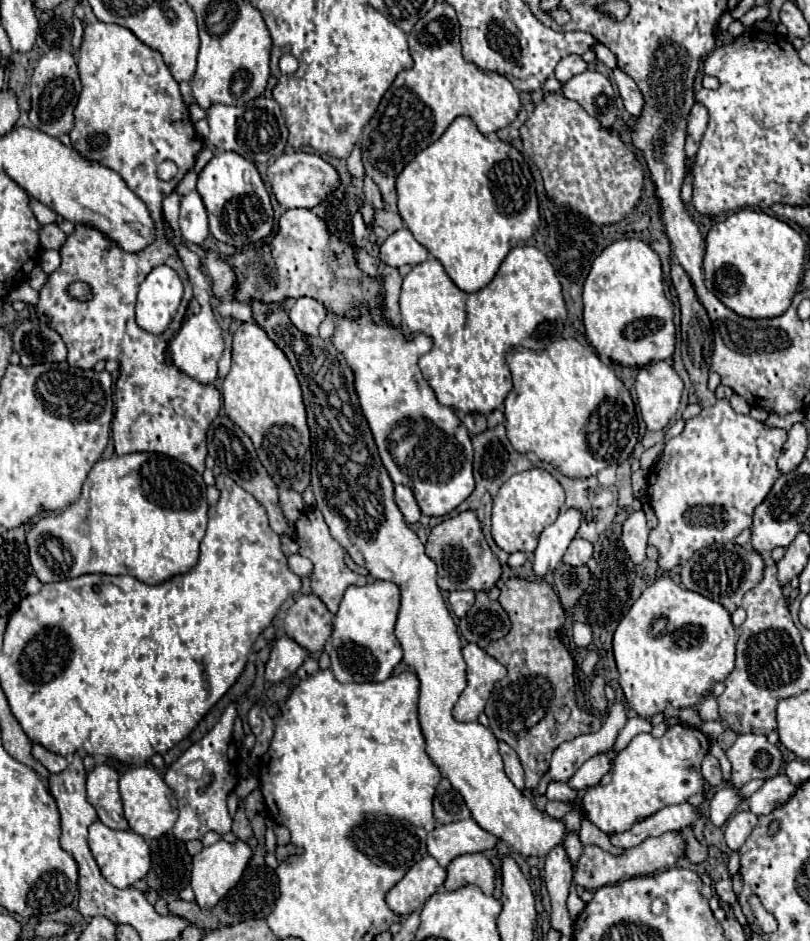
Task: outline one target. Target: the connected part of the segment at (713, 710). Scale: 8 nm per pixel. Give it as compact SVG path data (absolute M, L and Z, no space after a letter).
M711 695L711 697L705 697L705 699L703 699L695 709L697 709L697 713L701 715L703 721L717 721L717 719L719 719L717 701L715 701L713 695Z

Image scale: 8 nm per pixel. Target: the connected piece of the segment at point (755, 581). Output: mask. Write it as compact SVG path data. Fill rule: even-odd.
M717 543L699 549L697 553L693 553L689 561L681 565L681 583L687 589L705 595L707 599L721 603L727 611L733 613L741 605L743 595L755 585L759 585L763 577L763 569L765 569L763 555L757 553L755 549L741 547L737 543Z

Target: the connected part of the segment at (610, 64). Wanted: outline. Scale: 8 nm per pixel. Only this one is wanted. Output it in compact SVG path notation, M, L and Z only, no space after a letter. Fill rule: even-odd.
M598 41L594 45L594 51L596 53L596 57L602 61L608 68L614 69L617 66L616 57L607 47Z

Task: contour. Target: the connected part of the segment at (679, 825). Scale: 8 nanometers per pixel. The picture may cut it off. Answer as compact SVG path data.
M681 803L681 805L665 807L653 815L637 821L629 831L609 835L609 839L611 839L613 847L629 849L629 847L639 845L645 837L657 837L667 831L683 831L687 825L695 823L697 817L699 817L699 807Z

